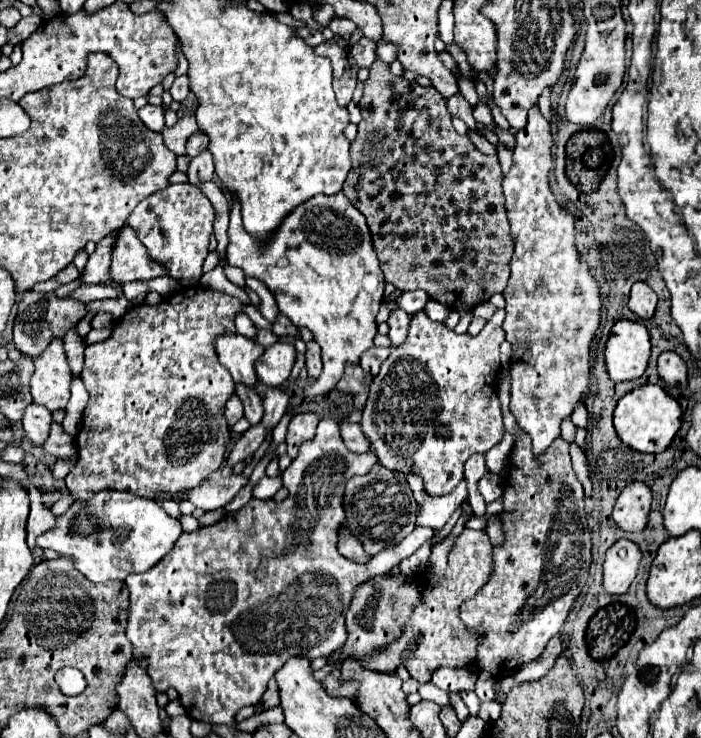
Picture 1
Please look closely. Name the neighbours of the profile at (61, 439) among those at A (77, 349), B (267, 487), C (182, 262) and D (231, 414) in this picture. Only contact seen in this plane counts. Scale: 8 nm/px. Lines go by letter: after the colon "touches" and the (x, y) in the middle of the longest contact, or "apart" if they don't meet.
A: apart
B: apart
C: apart
D: apart

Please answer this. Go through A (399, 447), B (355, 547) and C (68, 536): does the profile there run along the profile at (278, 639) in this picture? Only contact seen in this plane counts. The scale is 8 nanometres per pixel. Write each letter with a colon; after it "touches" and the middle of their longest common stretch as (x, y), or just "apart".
A: touches (427, 492)
B: touches (341, 554)
C: touches (157, 562)

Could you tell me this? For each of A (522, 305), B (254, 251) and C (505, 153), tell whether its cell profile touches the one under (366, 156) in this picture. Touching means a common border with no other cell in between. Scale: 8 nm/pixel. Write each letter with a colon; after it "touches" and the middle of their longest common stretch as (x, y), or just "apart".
A: touches (509, 232)
B: touches (369, 233)
C: touches (500, 165)

